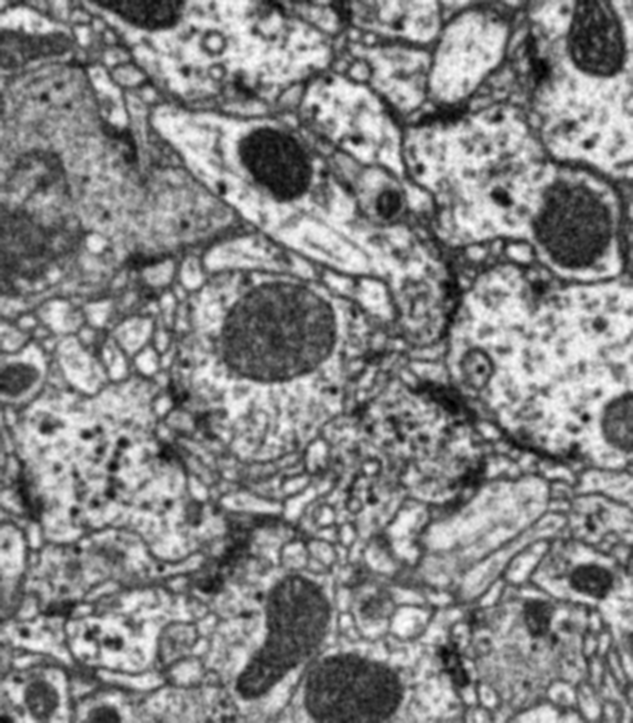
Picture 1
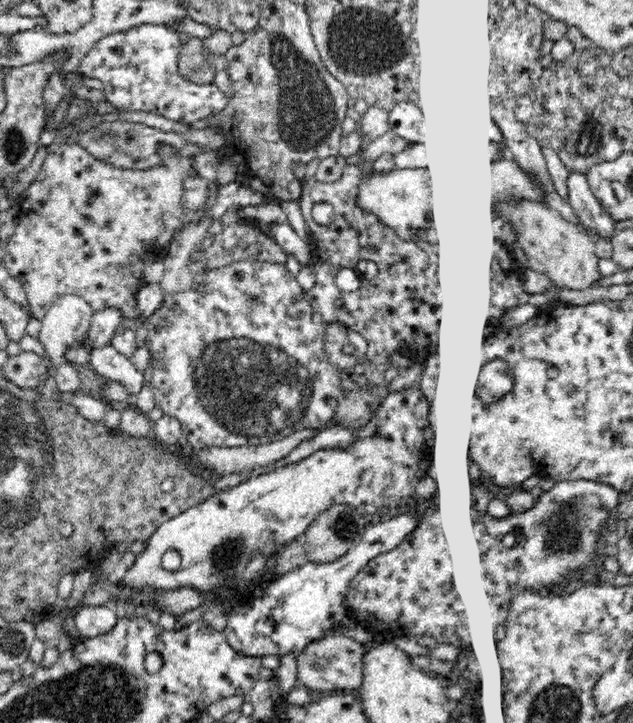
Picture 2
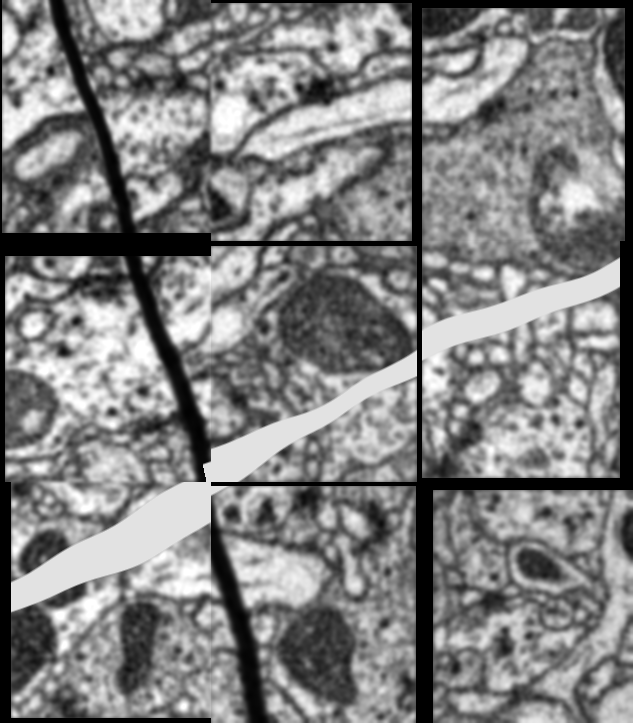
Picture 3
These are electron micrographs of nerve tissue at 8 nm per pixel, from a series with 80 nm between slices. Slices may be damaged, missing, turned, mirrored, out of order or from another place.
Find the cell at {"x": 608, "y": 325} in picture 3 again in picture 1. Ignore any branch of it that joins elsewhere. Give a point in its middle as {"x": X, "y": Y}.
{"x": 58, "y": 315}

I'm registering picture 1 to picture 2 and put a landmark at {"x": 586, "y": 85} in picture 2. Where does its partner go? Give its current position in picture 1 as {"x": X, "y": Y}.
{"x": 525, "y": 670}

